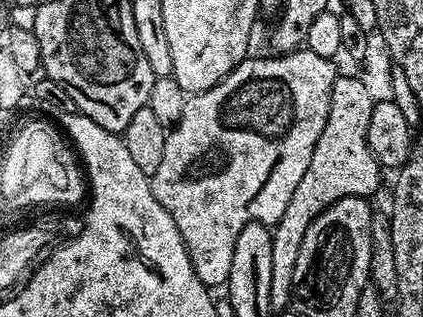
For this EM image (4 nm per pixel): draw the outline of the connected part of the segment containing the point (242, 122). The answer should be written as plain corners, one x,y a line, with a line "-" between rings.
301,47
295,53
267,56
249,56
239,65
235,65
214,87
189,96
186,107
182,111
182,119
176,125
171,126
166,139
166,151
162,154
162,164
158,166
158,171
154,171
150,179
152,199
168,212
170,219
174,219
176,231
182,235
184,240
184,250
190,255
192,274
198,275
201,285
227,286
230,263
234,263
234,243
238,243
238,234
242,232
242,227
246,227
251,221
275,227
278,219
282,219
282,211
286,211
286,203
290,203
290,195
294,195
294,187
298,187
302,175
306,175
306,167
310,167
310,155
314,155
314,143
318,143
318,135
322,135
322,127
326,127
326,119
330,111
330,91
338,76
335,65
337,62
331,57
314,55
314,51
310,51
307,47

